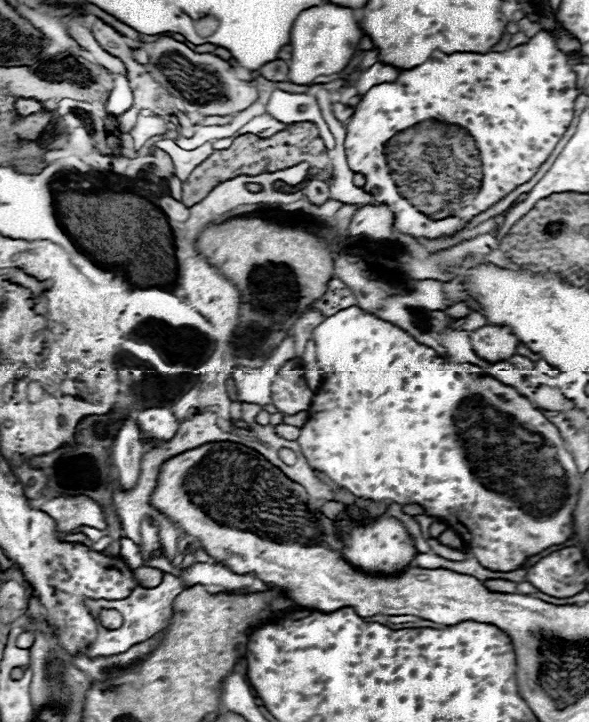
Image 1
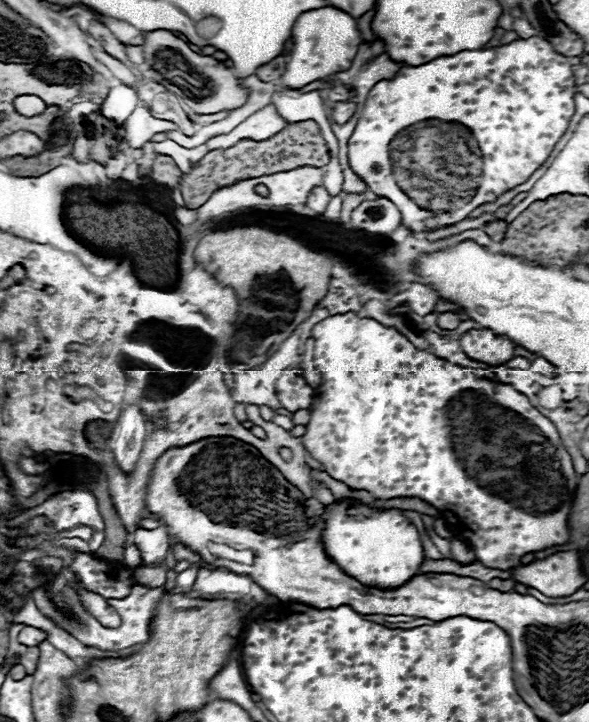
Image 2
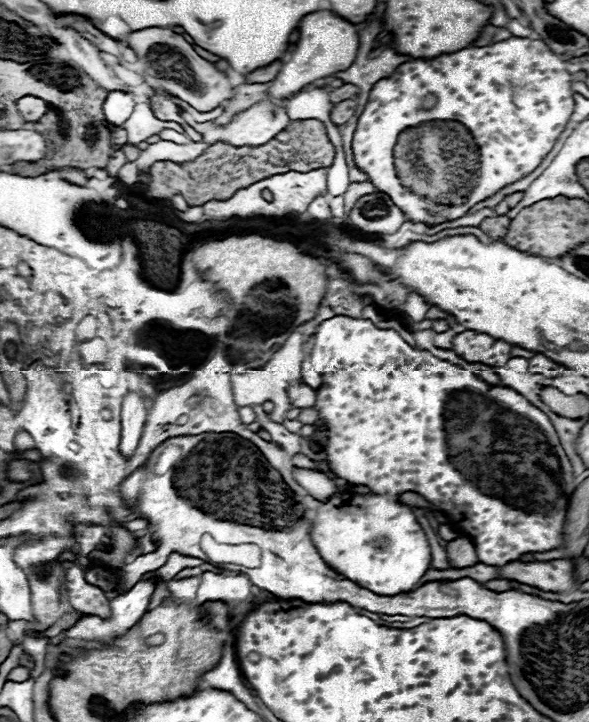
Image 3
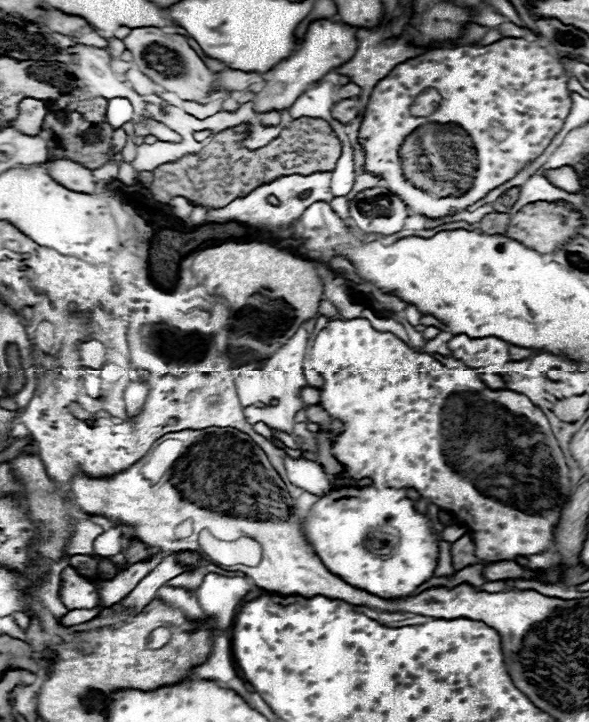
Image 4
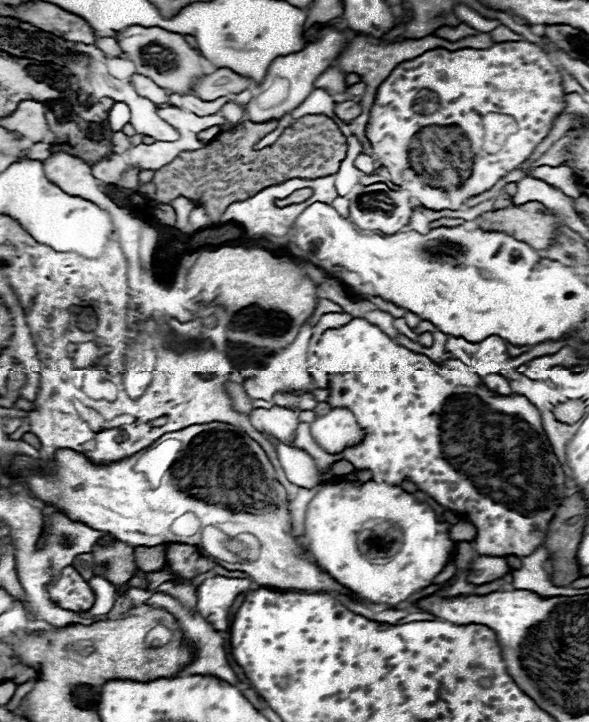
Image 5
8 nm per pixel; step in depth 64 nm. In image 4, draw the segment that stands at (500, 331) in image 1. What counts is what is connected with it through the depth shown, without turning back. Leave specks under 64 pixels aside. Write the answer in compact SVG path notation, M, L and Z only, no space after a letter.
M458 334L448 342L452 356L462 360L472 370L490 370L498 372L500 366L510 362L508 356L508 342L500 338L470 338L466 334Z

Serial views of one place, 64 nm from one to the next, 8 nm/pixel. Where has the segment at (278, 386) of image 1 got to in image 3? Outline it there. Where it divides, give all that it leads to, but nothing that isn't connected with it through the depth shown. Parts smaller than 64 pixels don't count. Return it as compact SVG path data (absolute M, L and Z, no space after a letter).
M290 382L286 392L292 408L312 408L316 402L316 392L304 382Z

